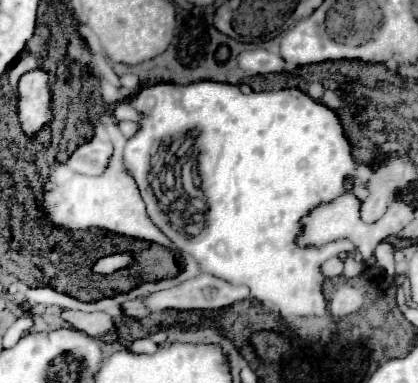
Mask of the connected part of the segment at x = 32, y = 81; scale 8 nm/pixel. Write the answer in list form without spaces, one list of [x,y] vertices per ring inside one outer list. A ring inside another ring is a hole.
[[[34,69],[22,75],[18,83],[18,95],[20,95],[20,101],[18,101],[20,123],[22,123],[22,129],[32,137],[52,119],[52,111],[48,105],[50,87],[48,87],[46,71]]]

